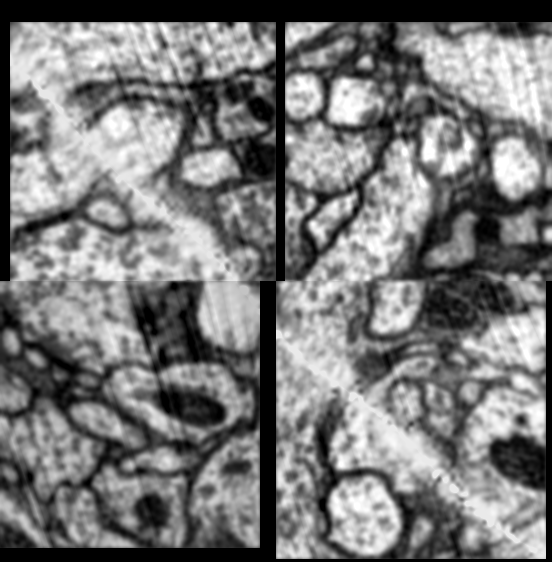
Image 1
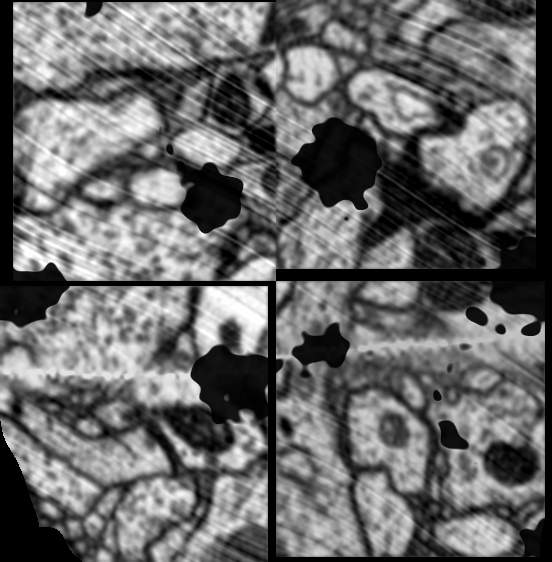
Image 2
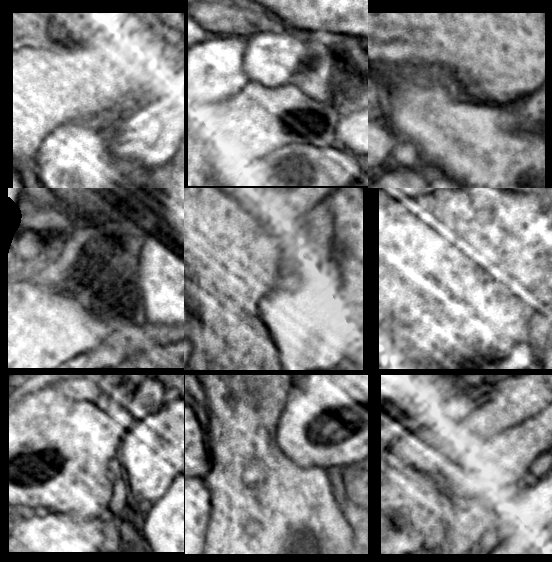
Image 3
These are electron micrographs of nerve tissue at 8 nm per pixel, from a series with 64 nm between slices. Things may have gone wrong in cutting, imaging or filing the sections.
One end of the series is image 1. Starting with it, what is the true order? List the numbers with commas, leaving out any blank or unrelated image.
1, 3, 2

